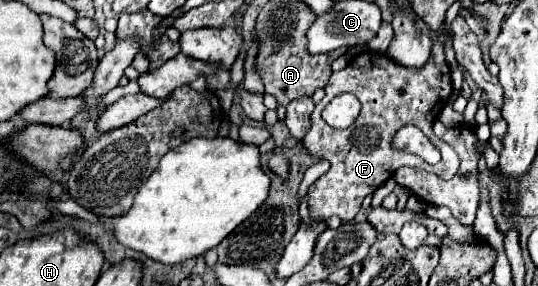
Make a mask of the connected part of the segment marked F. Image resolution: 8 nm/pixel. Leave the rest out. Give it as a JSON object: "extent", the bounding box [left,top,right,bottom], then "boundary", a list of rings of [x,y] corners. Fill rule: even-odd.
{"extent":[303,42,459,222],"boundary":[[[433,42],[431,58],[417,72],[401,64],[395,64],[393,60],[387,58],[387,54],[365,50],[357,54],[341,72],[331,74],[329,84],[325,86],[325,98],[315,106],[311,130],[303,138],[303,144],[311,154],[317,154],[331,162],[331,170],[311,186],[311,194],[309,194],[311,216],[317,216],[317,218],[339,216],[345,222],[353,220],[361,210],[363,198],[367,194],[373,194],[401,166],[421,168],[425,172],[437,174],[443,180],[453,178],[459,170],[459,156],[449,144],[445,144],[433,134],[433,122],[437,120],[441,108],[449,102],[451,94],[453,94],[451,74],[443,58],[443,46],[439,42]],[[343,92],[351,92],[353,96],[357,96],[357,100],[361,102],[361,114],[349,128],[337,130],[337,128],[331,128],[321,118],[321,112],[331,102],[331,98]],[[407,124],[421,128],[425,136],[441,150],[439,164],[431,166],[431,164],[425,164],[421,158],[415,158],[407,152],[391,148],[393,134]]]}

